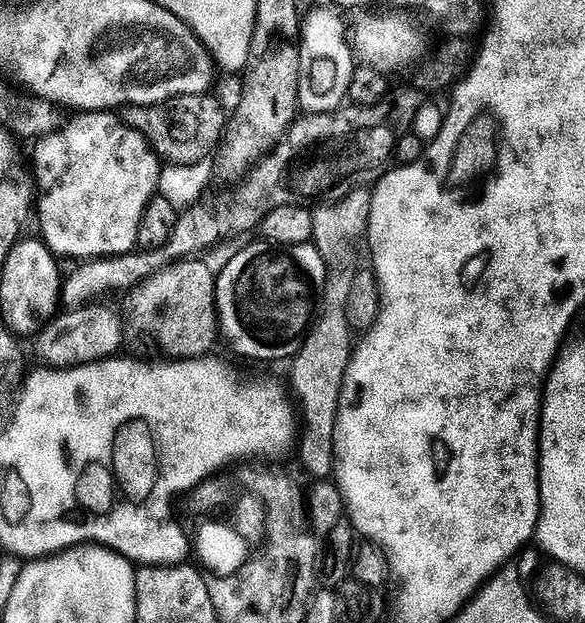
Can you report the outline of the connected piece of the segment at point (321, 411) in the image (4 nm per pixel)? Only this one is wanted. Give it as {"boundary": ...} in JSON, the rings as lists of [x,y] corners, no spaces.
{"boundary":[[[325,313],[325,321],[320,322],[321,325],[314,320],[312,326],[316,327],[317,333],[310,329],[301,343],[301,349],[296,354],[301,361],[295,356],[292,358],[292,362],[297,365],[297,385],[292,388],[292,392],[301,389],[301,393],[305,393],[305,400],[299,403],[300,408],[305,411],[305,429],[303,425],[303,436],[299,441],[301,461],[313,479],[328,479],[327,477],[334,476],[337,464],[333,444],[337,426],[337,404],[341,398],[345,371],[355,348],[355,337],[349,334],[351,321],[341,321],[337,313]]]}

